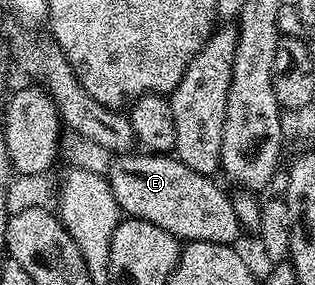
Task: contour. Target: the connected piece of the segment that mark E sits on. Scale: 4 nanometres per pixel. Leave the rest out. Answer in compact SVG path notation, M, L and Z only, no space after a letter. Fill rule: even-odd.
M134 149L112 156L113 164L107 170L109 188L115 197L117 206L126 216L151 221L151 225L159 225L159 229L167 229L179 241L212 241L212 243L236 244L237 234L242 234L239 217L235 215L230 192L224 191L216 182L216 178L195 173L195 169L187 169L181 160L169 153L154 153L144 149Z

